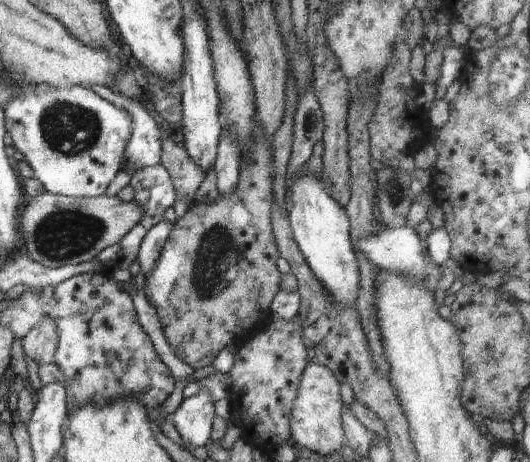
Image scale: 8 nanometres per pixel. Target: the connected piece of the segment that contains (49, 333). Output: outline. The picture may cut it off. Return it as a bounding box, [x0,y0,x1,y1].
[22,316,57,363]

